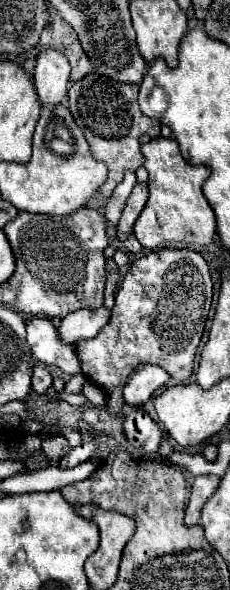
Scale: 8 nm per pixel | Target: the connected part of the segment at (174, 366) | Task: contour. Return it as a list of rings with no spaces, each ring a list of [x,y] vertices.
[[[163,248],[149,252],[143,258],[137,258],[127,274],[123,276],[123,282],[119,286],[119,292],[115,296],[115,306],[111,310],[109,322],[103,326],[103,330],[97,334],[97,338],[91,340],[77,340],[75,350],[81,362],[83,376],[93,382],[95,386],[103,388],[109,396],[107,400],[107,412],[111,416],[117,416],[123,412],[123,386],[127,376],[133,372],[133,368],[139,362],[161,362],[161,368],[167,370],[175,380],[187,382],[193,372],[195,352],[201,340],[201,334],[205,330],[205,322],[209,316],[213,298],[213,284],[209,276],[207,262],[199,252],[193,250],[179,250],[179,248]]]

